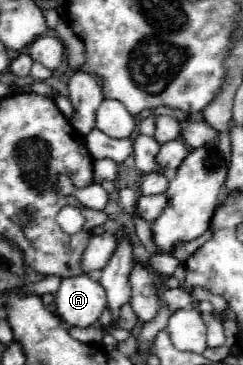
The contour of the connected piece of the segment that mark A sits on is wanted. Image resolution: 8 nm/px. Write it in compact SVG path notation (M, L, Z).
M88 274L62 280L56 292L56 312L68 326L86 328L98 322L106 308L104 288Z

